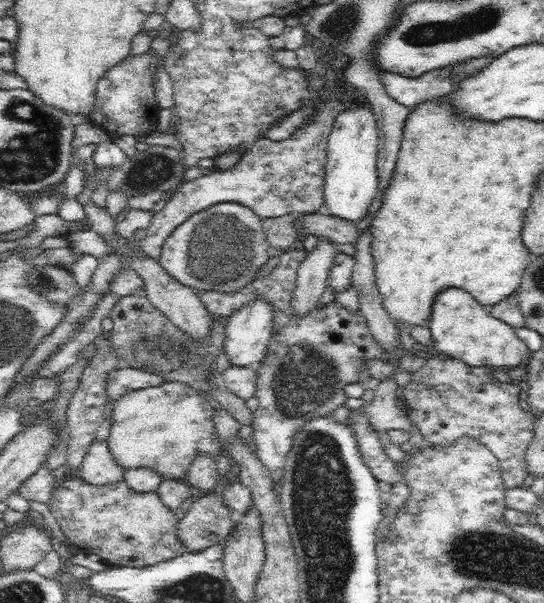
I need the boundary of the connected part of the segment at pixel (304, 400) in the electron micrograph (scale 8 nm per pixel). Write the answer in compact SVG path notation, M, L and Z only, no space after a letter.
M297 246L295 250L290 250L287 252L279 252L279 262L278 265L270 272L269 275L259 278L254 278L252 281L249 281L244 287L241 287L239 290L236 290L235 292L210 292L210 291L202 291L198 290L196 291L199 295L199 298L202 300L202 303L204 306L206 306L206 310L208 310L208 314L212 316L212 319L215 319L216 317L226 317L231 316L237 309L240 309L246 302L249 302L250 300L255 300L258 298L264 298L264 300L268 300L270 304L272 304L272 308L274 308L274 321L273 323L273 337L271 338L271 341L269 342L268 348L267 348L267 355L265 356L265 359L260 361L257 367L257 391L255 394L255 397L259 400L259 407L252 413L252 423L253 423L253 435L251 442L255 446L256 455L258 456L258 460L271 472L272 480L279 485L281 480L283 479L283 476L285 475L285 461L287 459L287 453L291 450L291 447L293 446L293 441L295 438L295 435L299 432L300 428L303 428L304 423L306 423L309 419L312 418L320 418L322 416L328 416L330 413L334 413L337 409L341 409L345 406L345 403L347 401L348 396L345 394L344 387L348 385L348 383L360 383L363 384L365 380L367 380L370 376L370 361L374 361L374 359L380 359L381 361L386 361L387 363L399 363L400 359L406 354L406 349L403 349L401 345L398 345L395 349L384 349L374 338L372 338L372 331L368 330L368 324L366 324L366 318L364 315L362 315L362 312L360 310L357 310L355 312L350 312L346 310L340 303L336 302L334 300L333 302L330 302L327 306L324 306L323 308L316 308L312 309L310 313L306 313L304 317L296 317L293 314L292 308L291 308L291 301L293 298L293 293L295 290L296 280L297 280L297 269L299 268L300 263L304 261L304 258L306 257L307 251L301 246Z

